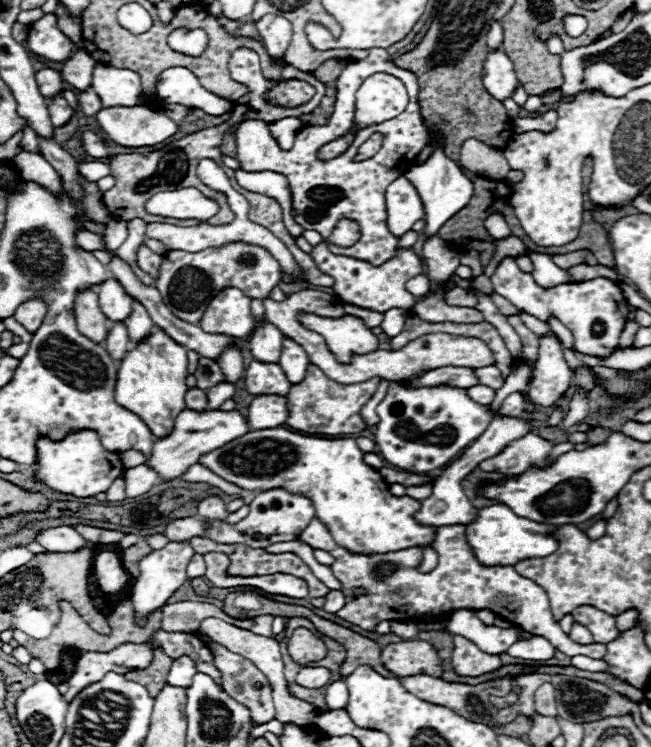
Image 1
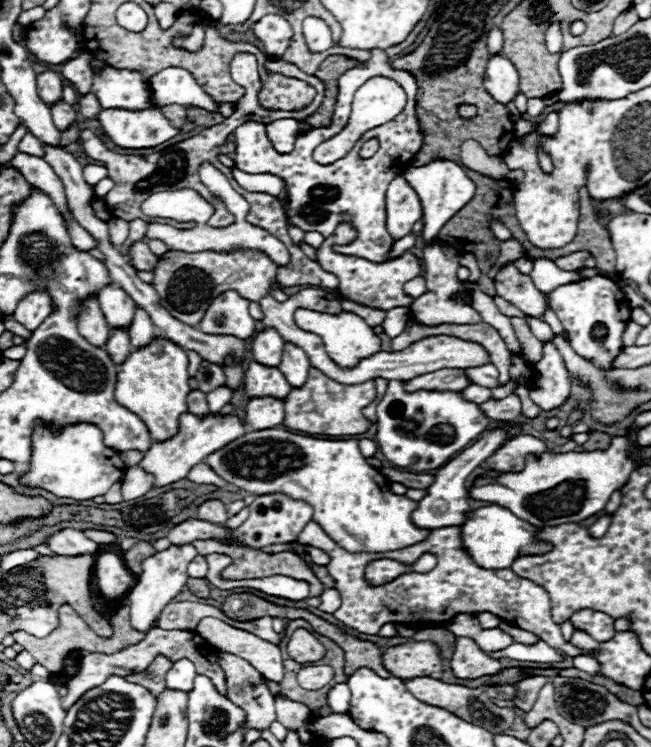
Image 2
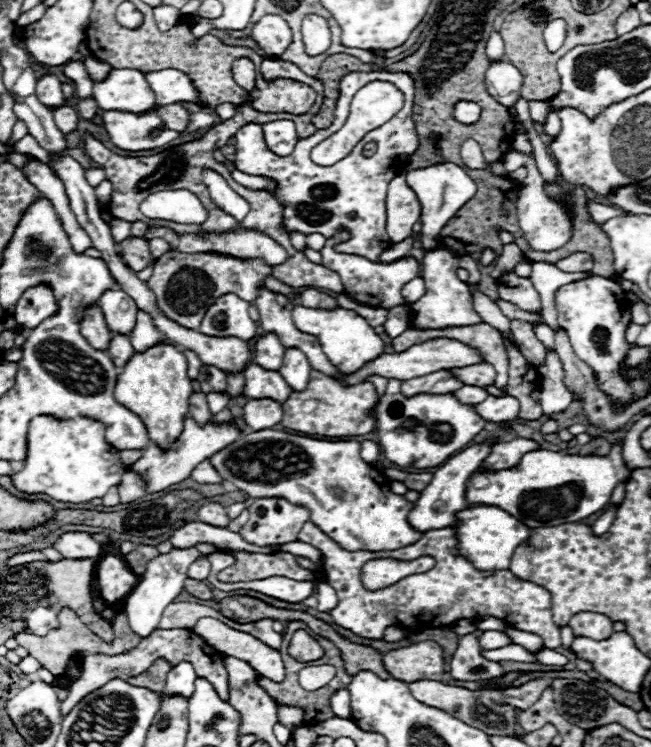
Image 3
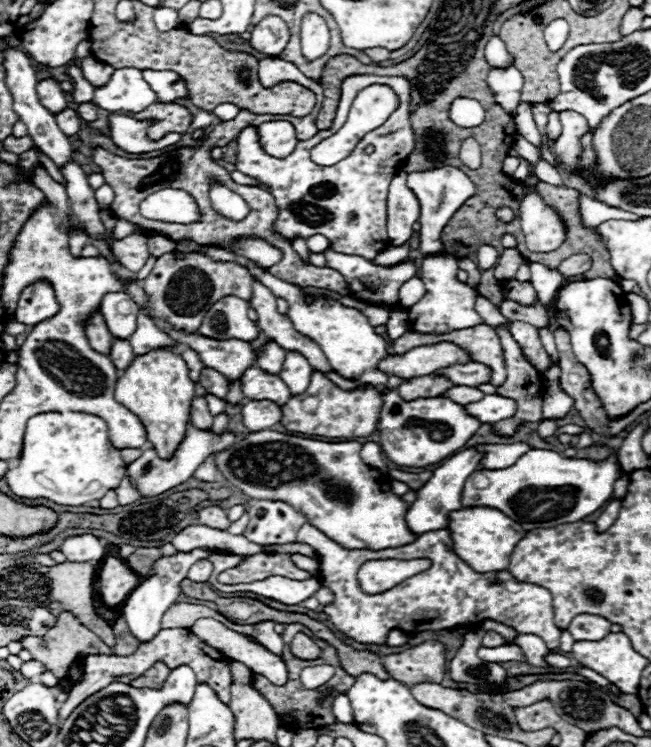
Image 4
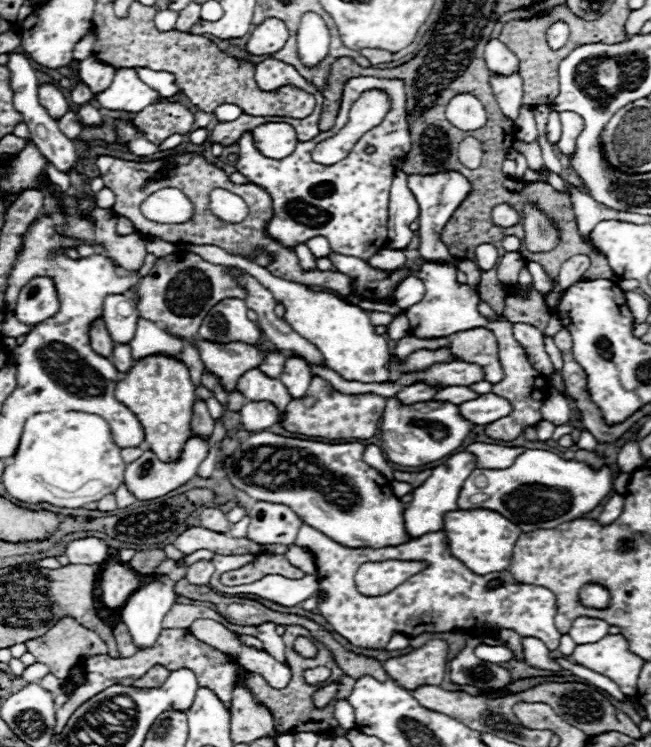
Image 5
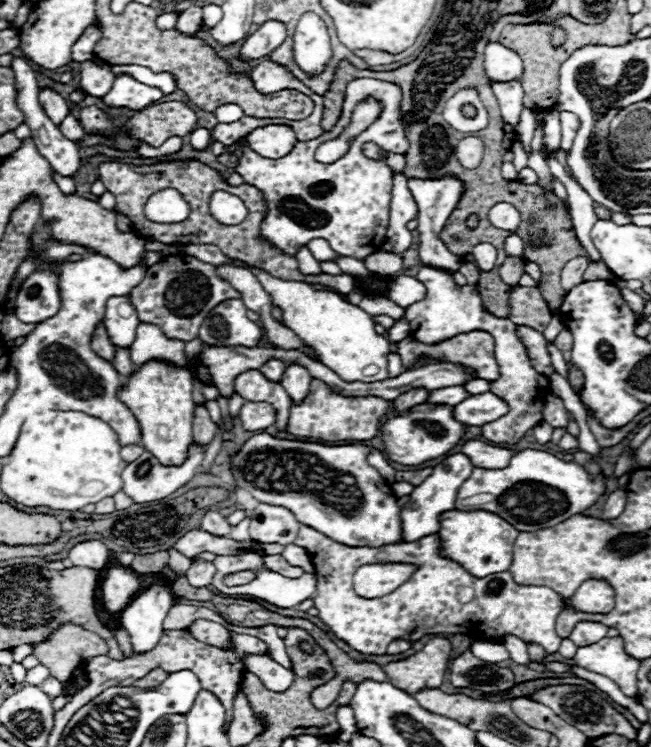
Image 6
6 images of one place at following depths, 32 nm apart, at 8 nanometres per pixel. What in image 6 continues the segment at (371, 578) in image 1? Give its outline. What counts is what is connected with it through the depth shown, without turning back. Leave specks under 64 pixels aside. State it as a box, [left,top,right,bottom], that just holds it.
[296,526,562,654]

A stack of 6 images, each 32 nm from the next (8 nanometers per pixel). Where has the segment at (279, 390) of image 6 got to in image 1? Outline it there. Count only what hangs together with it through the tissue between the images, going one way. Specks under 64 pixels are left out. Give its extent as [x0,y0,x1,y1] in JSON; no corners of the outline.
[244,360,290,396]

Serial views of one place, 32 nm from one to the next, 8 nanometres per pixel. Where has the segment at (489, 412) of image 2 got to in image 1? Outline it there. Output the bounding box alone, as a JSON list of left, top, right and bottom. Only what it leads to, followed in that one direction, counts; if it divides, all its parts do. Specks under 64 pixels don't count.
[500,392,524,416]

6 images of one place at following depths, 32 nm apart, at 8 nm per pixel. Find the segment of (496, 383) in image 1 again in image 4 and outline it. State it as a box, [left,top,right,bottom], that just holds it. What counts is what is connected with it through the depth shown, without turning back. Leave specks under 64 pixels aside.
[436,364,490,386]

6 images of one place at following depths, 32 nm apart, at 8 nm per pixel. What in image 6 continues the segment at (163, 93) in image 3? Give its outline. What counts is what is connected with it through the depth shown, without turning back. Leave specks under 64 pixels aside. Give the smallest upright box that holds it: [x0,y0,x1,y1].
[110,66,176,94]

